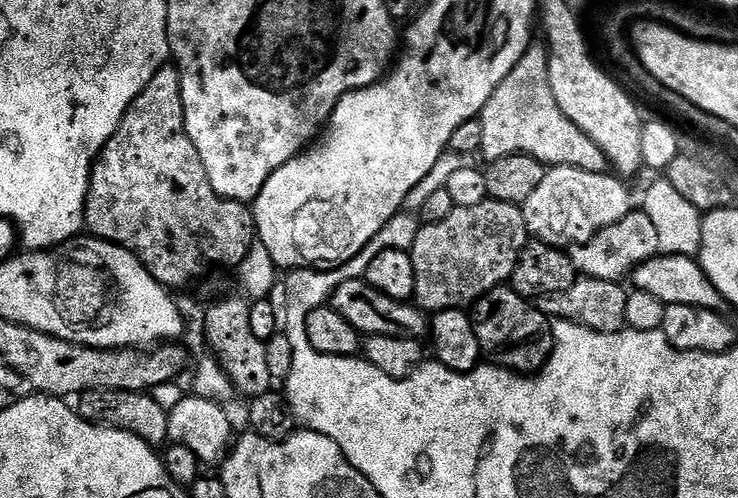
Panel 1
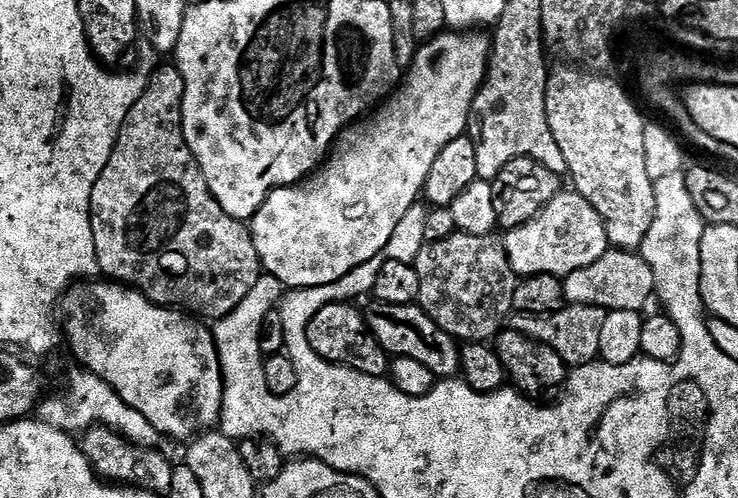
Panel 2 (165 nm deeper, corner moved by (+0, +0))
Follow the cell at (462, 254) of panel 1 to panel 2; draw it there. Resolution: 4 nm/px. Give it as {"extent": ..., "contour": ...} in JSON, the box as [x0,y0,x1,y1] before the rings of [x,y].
{"extent":[415,230,518,342],"contour":[[[458,230],[450,238],[442,238],[442,242],[425,244],[418,254],[415,266],[420,309],[434,318],[434,322],[438,322],[438,326],[442,326],[446,334],[450,334],[458,342],[495,341],[506,321],[513,315],[514,290],[518,283],[518,277],[512,271],[510,258],[504,249],[504,241],[499,235],[479,236]]]}

